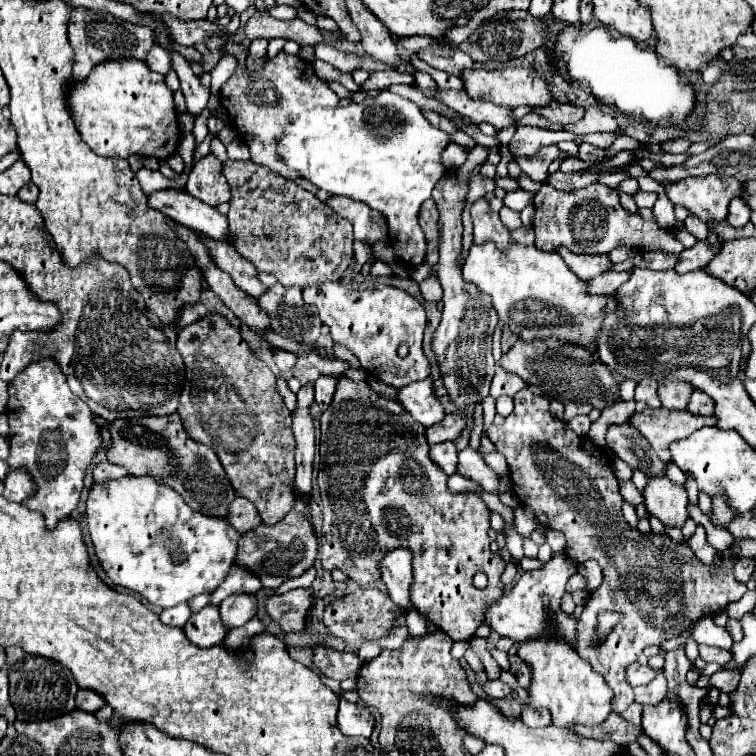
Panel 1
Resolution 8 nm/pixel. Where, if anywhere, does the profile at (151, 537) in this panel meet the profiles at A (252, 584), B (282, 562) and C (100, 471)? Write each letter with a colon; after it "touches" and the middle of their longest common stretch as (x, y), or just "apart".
A: touches (224, 578)
B: touches (236, 548)
C: touches (112, 479)

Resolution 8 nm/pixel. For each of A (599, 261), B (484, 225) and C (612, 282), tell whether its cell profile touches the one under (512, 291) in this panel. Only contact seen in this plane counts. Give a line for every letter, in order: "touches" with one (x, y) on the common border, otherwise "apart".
A: touches (569, 268)
B: touches (494, 244)
C: touches (596, 294)

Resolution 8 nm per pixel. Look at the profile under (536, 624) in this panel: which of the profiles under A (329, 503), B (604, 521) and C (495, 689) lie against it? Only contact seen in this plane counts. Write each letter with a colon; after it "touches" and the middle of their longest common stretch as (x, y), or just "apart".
A: touches (490, 604)
B: touches (575, 632)
C: apart

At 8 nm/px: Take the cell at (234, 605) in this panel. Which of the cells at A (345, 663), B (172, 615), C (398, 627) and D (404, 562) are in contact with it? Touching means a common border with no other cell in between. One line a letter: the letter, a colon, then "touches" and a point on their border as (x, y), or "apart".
A: apart
B: apart
C: apart
D: apart

